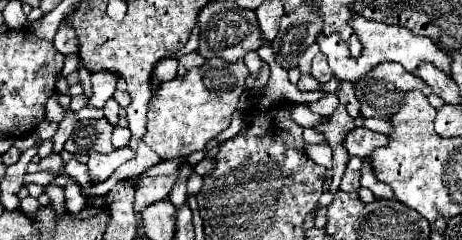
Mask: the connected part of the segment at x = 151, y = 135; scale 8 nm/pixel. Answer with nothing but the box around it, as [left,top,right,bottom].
[143,59,249,159]

